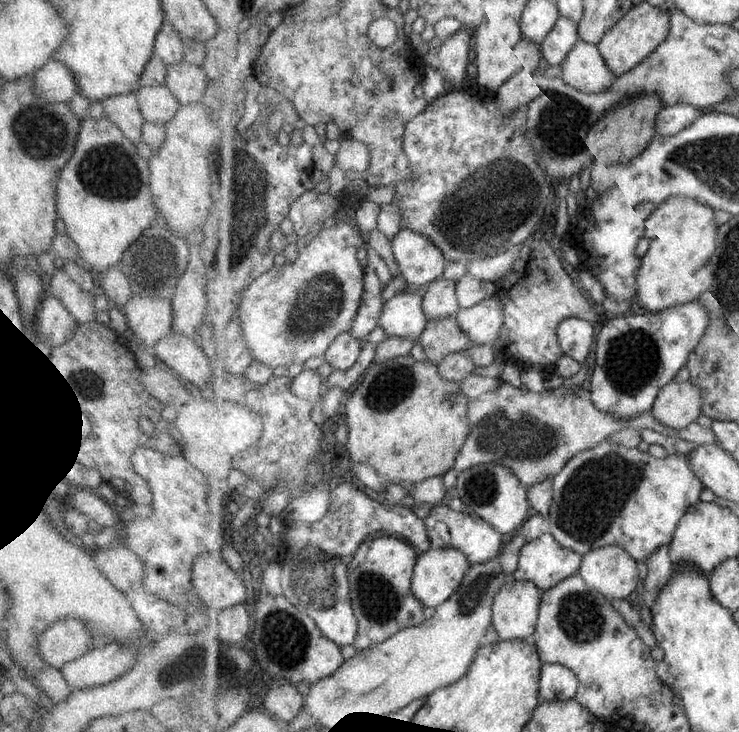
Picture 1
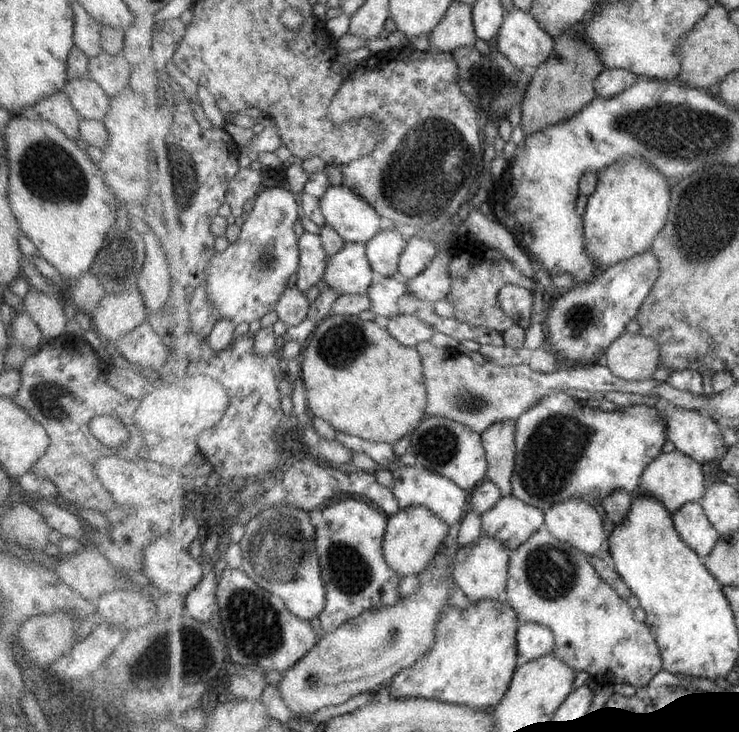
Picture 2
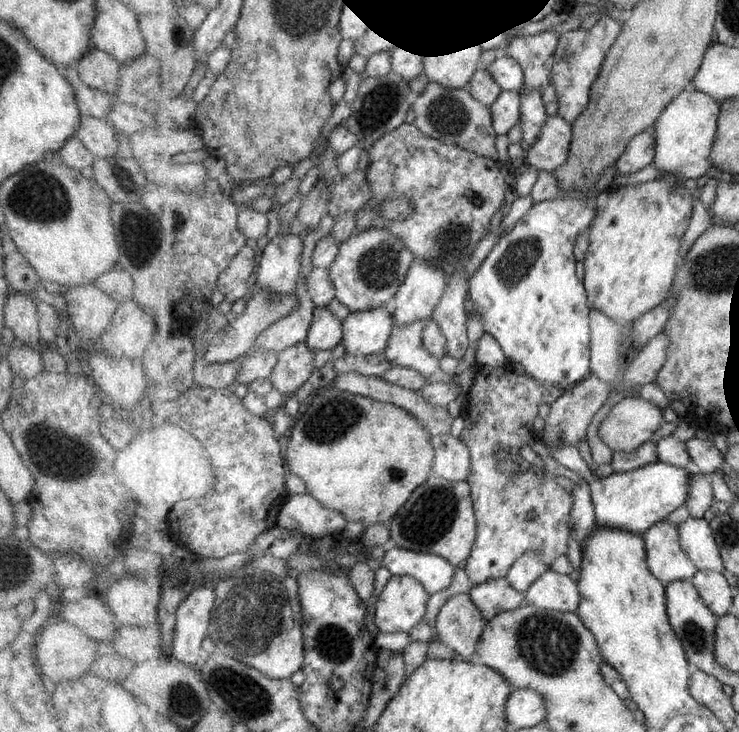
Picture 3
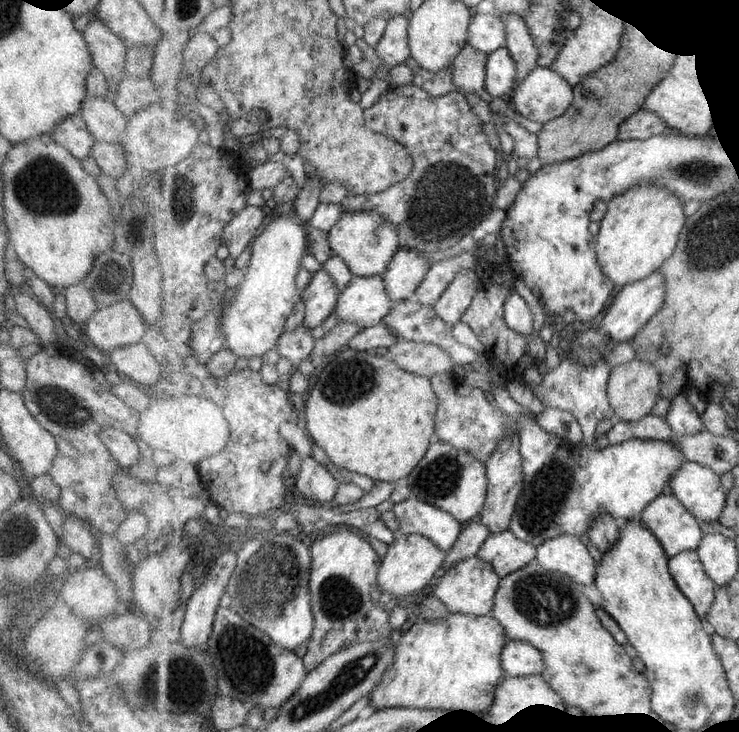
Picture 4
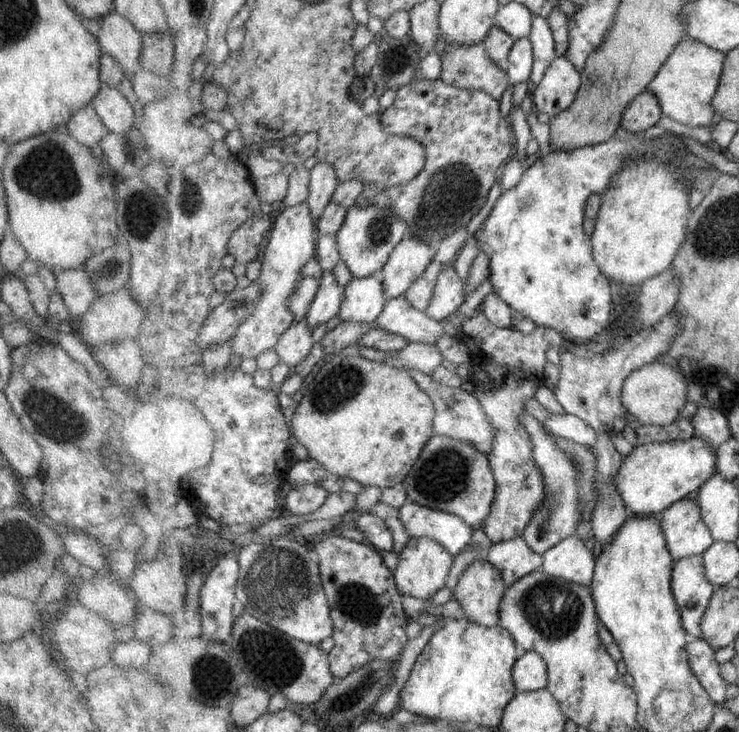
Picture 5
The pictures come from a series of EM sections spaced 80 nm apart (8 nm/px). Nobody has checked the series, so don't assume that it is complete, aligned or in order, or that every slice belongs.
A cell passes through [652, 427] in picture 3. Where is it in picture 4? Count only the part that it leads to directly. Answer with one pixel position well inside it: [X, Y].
[633, 390]

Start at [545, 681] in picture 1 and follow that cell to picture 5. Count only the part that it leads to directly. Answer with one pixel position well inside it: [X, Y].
[531, 673]

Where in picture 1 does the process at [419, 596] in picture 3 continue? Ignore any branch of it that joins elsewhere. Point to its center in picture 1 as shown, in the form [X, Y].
[439, 572]

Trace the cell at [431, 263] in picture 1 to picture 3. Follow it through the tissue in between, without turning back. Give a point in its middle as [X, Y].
[372, 267]

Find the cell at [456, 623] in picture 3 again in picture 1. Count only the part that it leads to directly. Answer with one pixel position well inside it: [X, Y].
[515, 612]

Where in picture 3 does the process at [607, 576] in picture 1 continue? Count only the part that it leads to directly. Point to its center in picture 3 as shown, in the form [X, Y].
[553, 591]

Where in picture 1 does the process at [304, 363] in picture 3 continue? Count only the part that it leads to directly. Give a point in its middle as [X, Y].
[345, 352]

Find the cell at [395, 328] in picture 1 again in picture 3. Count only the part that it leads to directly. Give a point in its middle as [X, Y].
[368, 330]

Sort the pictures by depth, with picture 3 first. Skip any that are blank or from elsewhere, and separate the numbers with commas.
3, 5, 4, 2, 1

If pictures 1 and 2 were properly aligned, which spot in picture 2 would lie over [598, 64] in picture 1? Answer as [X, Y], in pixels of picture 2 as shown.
[529, 31]

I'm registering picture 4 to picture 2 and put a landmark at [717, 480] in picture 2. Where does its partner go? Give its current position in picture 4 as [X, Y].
[711, 530]

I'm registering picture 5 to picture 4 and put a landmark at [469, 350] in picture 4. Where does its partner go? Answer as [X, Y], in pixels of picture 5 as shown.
[454, 354]

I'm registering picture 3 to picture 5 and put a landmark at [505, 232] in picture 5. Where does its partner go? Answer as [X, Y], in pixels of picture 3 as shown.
[507, 280]

